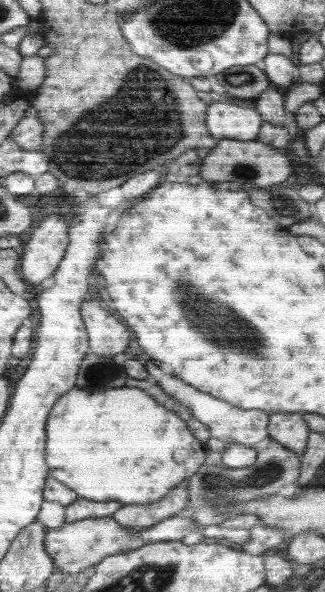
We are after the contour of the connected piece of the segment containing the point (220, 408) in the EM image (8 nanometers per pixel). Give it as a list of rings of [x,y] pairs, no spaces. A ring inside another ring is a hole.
[[[151,359],[147,360],[146,370],[151,374],[151,377],[157,380],[156,383],[159,387],[162,387],[162,390],[167,395],[170,395],[179,405],[187,407],[195,419],[207,426],[210,437],[220,439],[225,445],[240,444],[246,447],[255,447],[256,443],[263,441],[268,436],[268,417],[270,414],[266,411],[260,409],[241,409],[218,397],[199,391],[192,385],[185,383],[175,374],[163,373],[159,366],[154,364]]]

